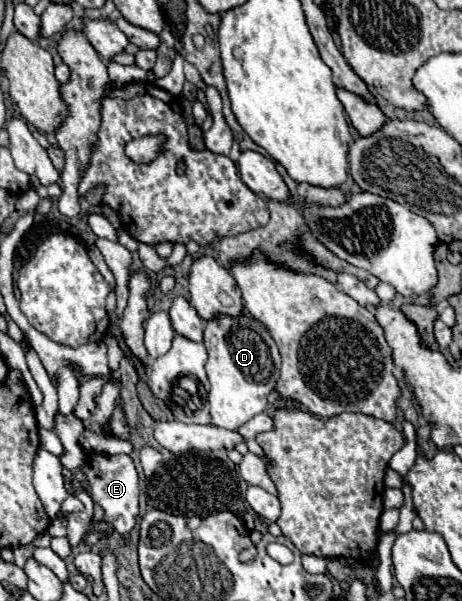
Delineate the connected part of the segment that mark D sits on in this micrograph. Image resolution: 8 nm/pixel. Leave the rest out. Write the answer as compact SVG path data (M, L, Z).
M249 314L237 318L219 316L209 320L205 326L205 348L209 352L205 368L211 382L211 424L227 430L237 430L255 414L261 414L267 408L269 394L279 380L279 350L265 326L253 320Z

